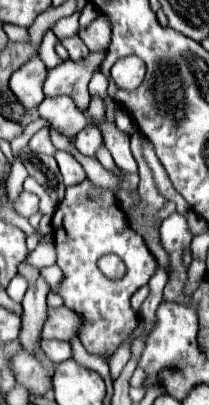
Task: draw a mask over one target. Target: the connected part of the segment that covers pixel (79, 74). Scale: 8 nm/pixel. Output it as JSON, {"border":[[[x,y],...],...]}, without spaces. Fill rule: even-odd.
{"border":[[[91,52],[81,60],[67,60],[47,72],[47,80],[43,86],[45,96],[61,96],[67,94],[73,98],[75,106],[85,112],[89,108],[91,96],[87,92],[87,84],[91,76],[99,70],[105,52]]]}

